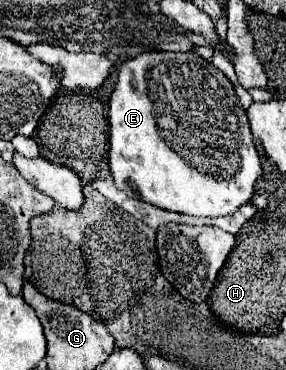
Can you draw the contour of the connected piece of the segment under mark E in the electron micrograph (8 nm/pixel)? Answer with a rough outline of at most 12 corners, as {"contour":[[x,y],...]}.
{"contour":[[198,53],[124,61],[116,187],[230,215],[262,175],[232,81]]}

